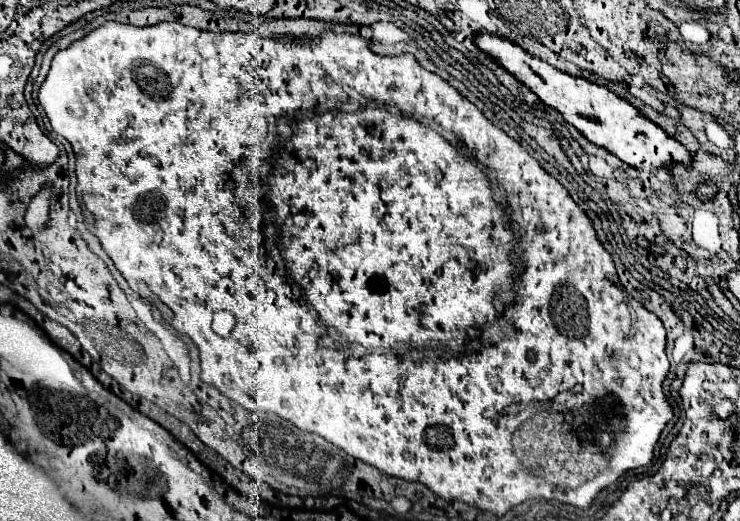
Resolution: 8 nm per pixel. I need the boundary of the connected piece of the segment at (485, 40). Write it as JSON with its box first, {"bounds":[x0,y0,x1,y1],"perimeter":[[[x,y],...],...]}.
{"bounds":[473,30,691,172],"perimeter":[[[487,30],[475,32],[473,42],[481,52],[491,56],[495,64],[503,66],[511,76],[515,76],[521,84],[525,84],[531,92],[535,92],[543,104],[555,108],[563,116],[563,120],[575,126],[589,142],[609,150],[625,164],[651,172],[655,168],[667,168],[671,162],[681,162],[681,164],[691,162],[691,156],[683,148],[683,144],[667,136],[657,124],[653,124],[649,118],[645,118],[639,110],[635,110],[629,102],[613,94],[609,88],[597,86],[585,78],[575,78],[571,74],[565,74],[549,66],[547,62],[527,54],[521,46],[513,44],[511,40],[499,34]]]}

